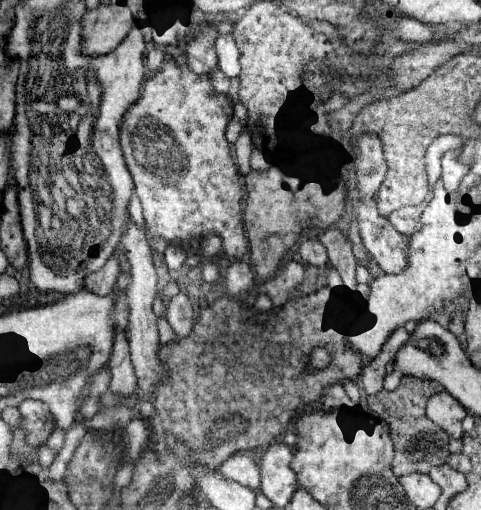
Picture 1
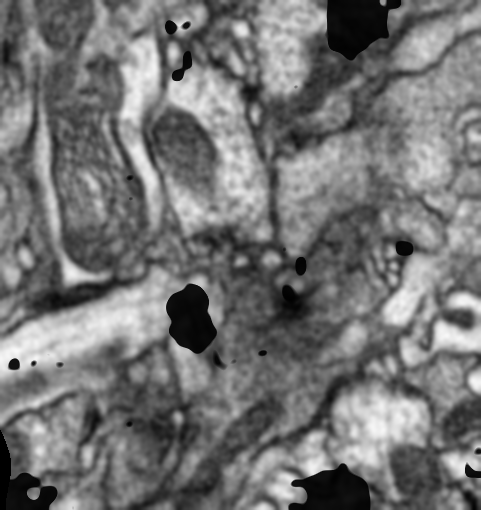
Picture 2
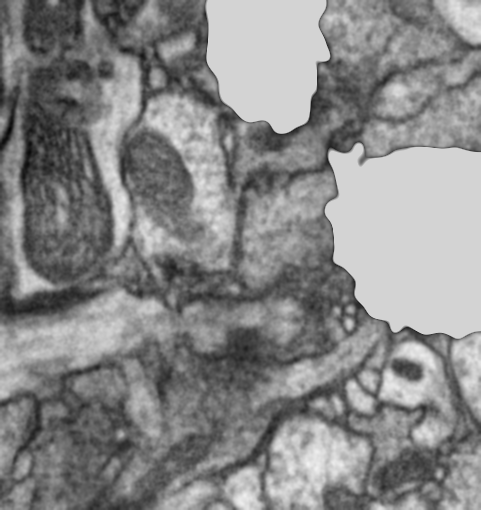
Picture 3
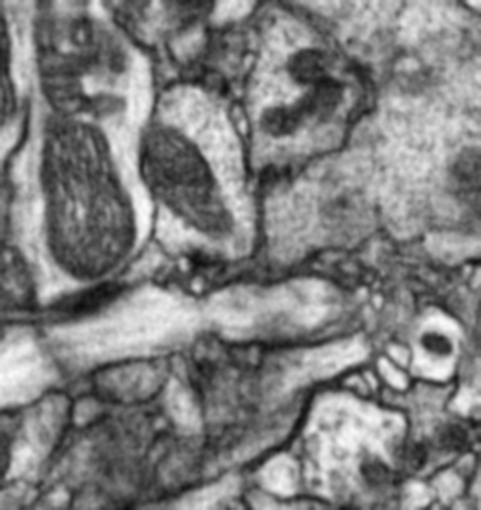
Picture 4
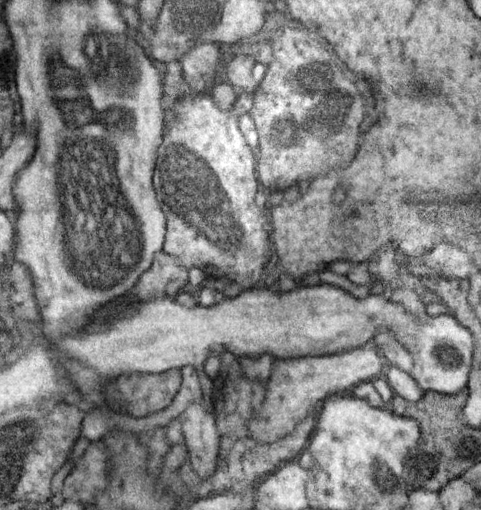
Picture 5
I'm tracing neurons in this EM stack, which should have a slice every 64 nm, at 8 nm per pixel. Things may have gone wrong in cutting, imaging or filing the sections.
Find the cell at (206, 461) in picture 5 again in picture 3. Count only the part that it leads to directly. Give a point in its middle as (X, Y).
(142, 405)

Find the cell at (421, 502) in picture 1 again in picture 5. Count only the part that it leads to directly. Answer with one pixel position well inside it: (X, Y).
(424, 507)

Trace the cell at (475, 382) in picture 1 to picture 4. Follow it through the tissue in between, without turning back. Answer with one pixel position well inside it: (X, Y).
(439, 342)

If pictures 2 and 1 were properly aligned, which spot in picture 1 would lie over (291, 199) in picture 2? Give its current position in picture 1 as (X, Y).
(264, 217)

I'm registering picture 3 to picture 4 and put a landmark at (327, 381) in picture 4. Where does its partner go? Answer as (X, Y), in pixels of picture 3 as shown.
(295, 400)

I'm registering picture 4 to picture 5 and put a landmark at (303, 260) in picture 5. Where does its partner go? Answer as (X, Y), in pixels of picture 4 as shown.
(292, 249)

